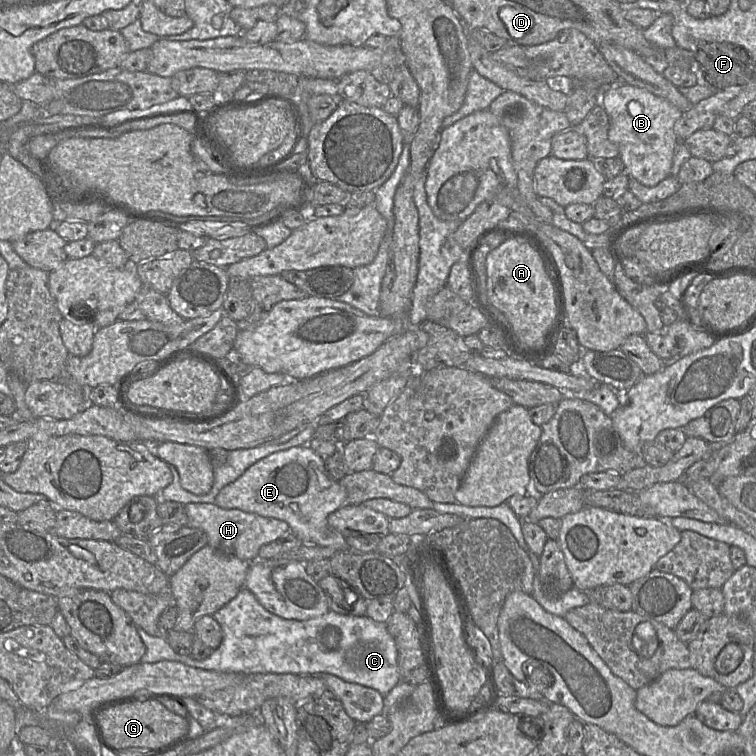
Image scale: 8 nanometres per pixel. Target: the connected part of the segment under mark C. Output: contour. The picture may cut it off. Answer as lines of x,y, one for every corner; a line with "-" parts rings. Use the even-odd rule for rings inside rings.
246,587
213,615
219,623
223,640
209,658
195,660
173,651
165,638
154,637
137,626
146,647
141,662
177,661
191,667
233,672
243,675
276,673
295,675
332,674
350,683
373,688
383,696
400,681
398,650
386,623
365,616
342,615
329,610
326,614
308,620
284,619
266,610
-
327,627
340,631
341,640
336,650
328,650
322,643
322,632

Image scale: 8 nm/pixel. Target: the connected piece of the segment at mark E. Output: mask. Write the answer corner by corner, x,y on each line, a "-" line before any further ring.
296,446
272,453
250,466
237,480
223,487
214,503
223,509
239,509
285,521
290,530
303,541
303,544
327,546
337,551
348,551
345,537
330,527
327,522
331,513
347,503
347,493
339,481
328,476
324,463
325,459
307,446

